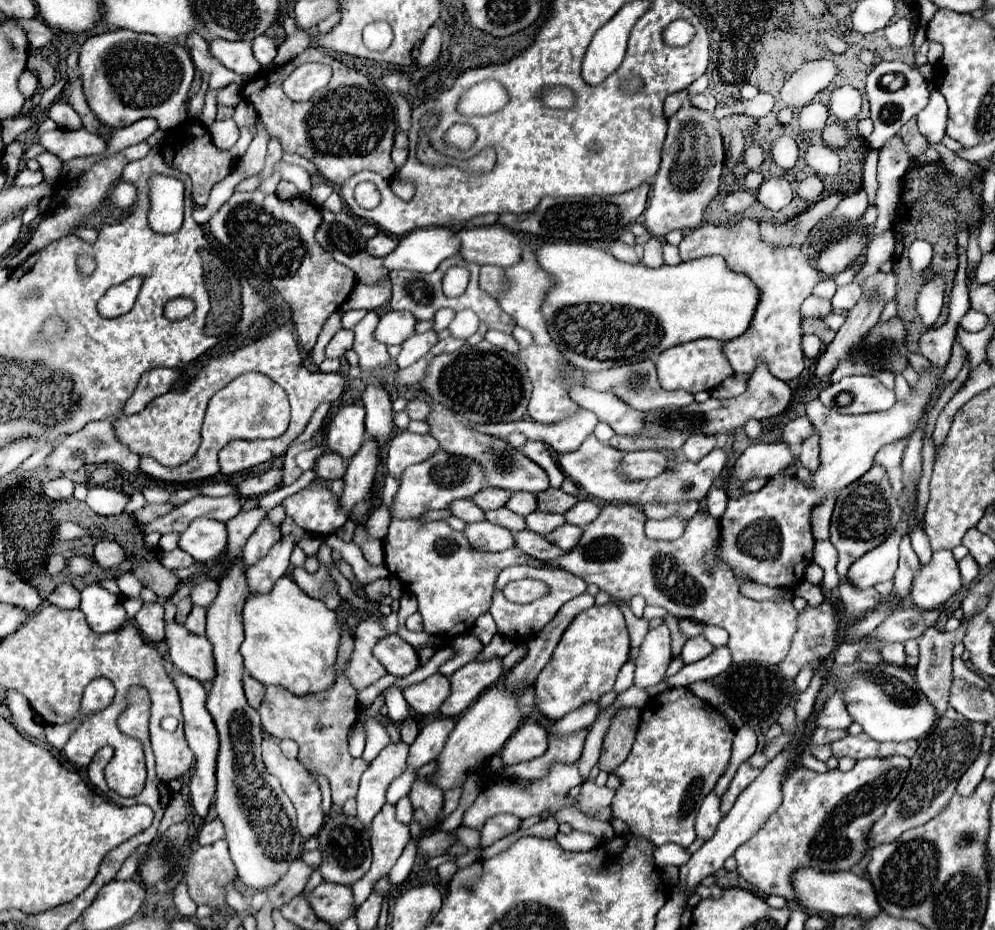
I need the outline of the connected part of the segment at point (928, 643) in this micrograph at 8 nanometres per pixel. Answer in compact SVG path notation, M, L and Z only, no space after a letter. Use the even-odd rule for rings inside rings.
M964 621L954 633L940 633L936 627L930 627L918 639L920 661L914 679L920 685L922 693L936 707L938 715L944 715L948 707L948 689L952 683L952 649L962 643L964 629Z

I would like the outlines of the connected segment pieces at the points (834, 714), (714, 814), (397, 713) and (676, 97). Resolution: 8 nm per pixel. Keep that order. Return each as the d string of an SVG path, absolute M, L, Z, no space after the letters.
M832 695L826 703L824 709L818 717L818 727L826 727L826 729L848 729L852 723L848 709L844 707L844 699L840 699L840 695Z
M710 791L698 811L698 819L696 819L696 833L702 839L710 839L720 823L722 815L720 815L720 797Z
M388 687L388 689L384 689L382 695L384 695L384 703L388 707L388 717L394 723L402 723L410 713L410 707L408 707L406 699L402 697L402 691L398 687Z
M678 91L678 93L668 95L668 97L666 97L666 101L664 101L664 113L666 113L666 117L674 115L674 113L682 107L682 103L686 101L686 97L688 97L688 93L686 93L686 91Z

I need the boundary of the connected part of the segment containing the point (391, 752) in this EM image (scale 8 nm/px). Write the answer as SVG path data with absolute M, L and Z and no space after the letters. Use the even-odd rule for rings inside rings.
M404 741L390 743L380 751L380 755L368 765L362 773L360 789L358 789L358 819L370 829L374 815L386 803L386 791L390 783L400 777L408 763L408 745Z

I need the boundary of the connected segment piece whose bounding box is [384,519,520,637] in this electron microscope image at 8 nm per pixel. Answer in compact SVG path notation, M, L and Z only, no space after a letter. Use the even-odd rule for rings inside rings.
M392 519L384 549L388 571L416 595L420 615L424 615L424 631L430 635L456 637L470 631L474 621L492 605L498 573L508 565L520 565L516 547L498 553L476 551L460 531L452 531L444 521L420 525L414 519Z

